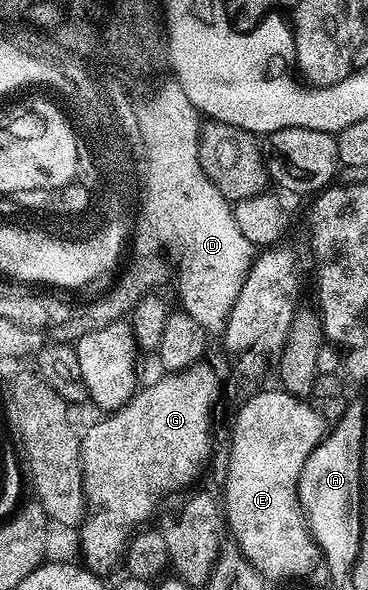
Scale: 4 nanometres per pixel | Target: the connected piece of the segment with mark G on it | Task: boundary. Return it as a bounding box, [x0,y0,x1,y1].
[78,363,220,571]

